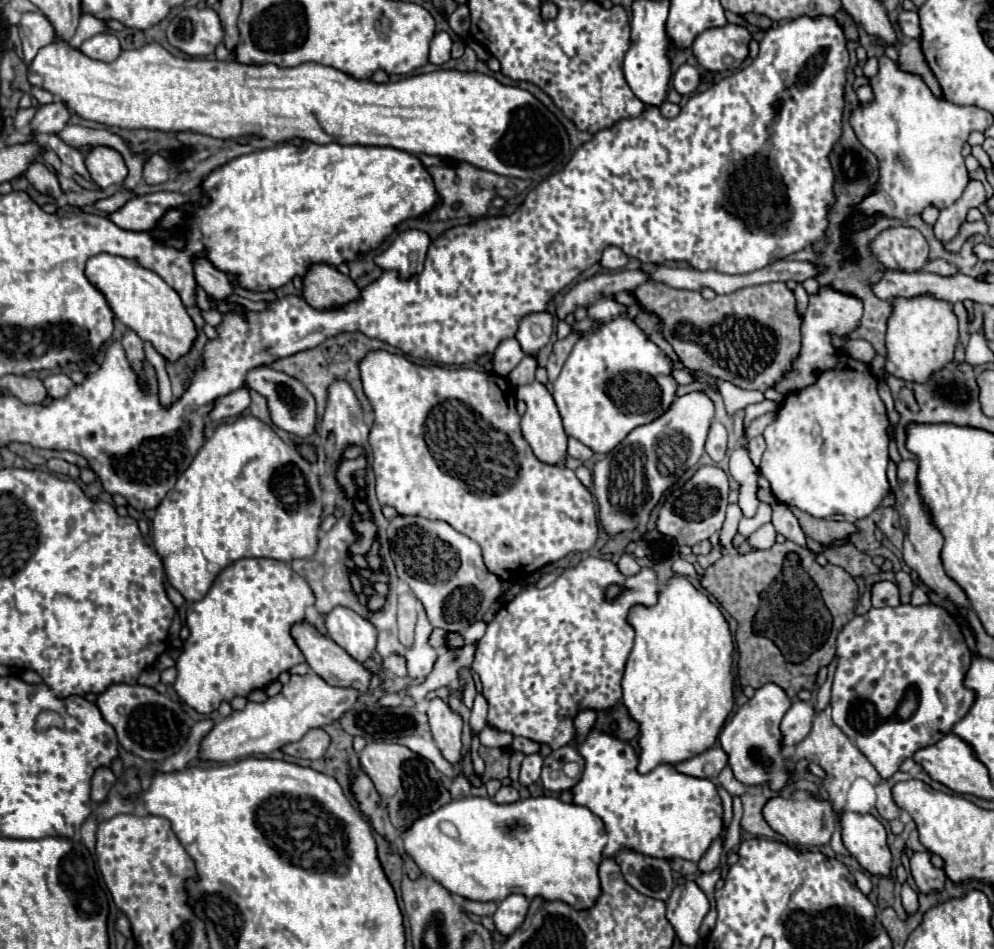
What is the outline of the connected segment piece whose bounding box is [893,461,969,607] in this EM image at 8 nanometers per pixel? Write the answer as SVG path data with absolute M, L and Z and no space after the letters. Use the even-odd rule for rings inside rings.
M901 461L897 465L897 481L899 487L893 491L895 495L895 511L901 517L901 529L905 533L905 541L903 541L903 559L905 563L917 571L919 579L927 585L927 589L931 589L933 593L945 593L949 601L953 601L959 607L969 607L969 599L963 593L963 589L947 577L943 563L941 563L941 549L943 549L943 535L941 531L935 527L933 519L931 519L931 511L929 507L923 503L923 497L919 495L919 481L917 481L917 471L919 465L915 461Z

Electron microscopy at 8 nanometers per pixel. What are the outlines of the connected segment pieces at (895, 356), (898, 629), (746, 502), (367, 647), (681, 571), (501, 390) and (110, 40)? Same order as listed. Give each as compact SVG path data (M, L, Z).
M923 295L913 299L893 299L893 315L887 321L887 363L885 371L903 381L925 383L953 361L959 341L957 317L951 305L935 297Z
M937 605L883 607L853 617L837 637L837 655L839 663L831 691L833 721L855 741L881 779L891 779L893 773L899 771L899 765L917 749L929 747L945 737L951 727L967 715L975 699L975 693L963 685L971 651L955 619Z
M735 449L729 459L729 475L739 483L739 507L743 509L745 517L755 515L759 499L755 497L757 491L757 475L759 469L751 463L747 451Z
M335 607L331 613L327 613L325 625L329 637L339 647L343 647L355 661L363 663L375 651L377 645L375 627L355 611L345 607Z
M677 559L675 563L672 564L672 570L677 573L677 575L689 575L689 577L697 577L697 573L693 571L693 565L689 563L689 561L685 561L685 559Z
M375 351L369 353L361 365L361 379L363 379L363 389L365 395L369 397L373 411L375 411L375 423L369 433L369 443L373 447L373 471L377 479L377 499L381 505L391 505L397 509L399 515L417 515L425 517L431 521L445 521L455 531L471 537L477 541L483 549L483 559L489 571L493 571L497 577L503 581L519 581L533 571L539 571L547 563L559 561L565 555L573 551L589 551L599 535L599 519L597 519L597 507L593 501L593 495L585 489L585 485L577 479L577 475L567 469L567 467L555 467L555 465L545 465L541 463L529 443L521 435L519 427L519 413L515 409L515 389L509 385L509 381L501 375L495 373L481 373L473 369L443 369L443 367L417 367L411 361L407 361L403 355L393 355L387 351Z
M101 33L101 35L95 35L95 37L87 39L81 45L81 51L83 51L83 55L87 55L91 59L115 61L119 57L119 53L121 53L121 47L119 47L119 39L115 35Z

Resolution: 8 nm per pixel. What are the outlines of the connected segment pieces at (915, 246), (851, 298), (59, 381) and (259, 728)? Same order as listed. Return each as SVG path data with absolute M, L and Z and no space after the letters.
M893 227L883 231L873 243L875 255L891 271L921 271L929 259L925 237L911 227Z
M821 285L815 295L809 295L809 307L801 323L801 351L795 357L791 371L787 371L783 379L775 385L775 391L779 391L781 395L789 395L813 383L817 373L835 367L837 351L831 347L831 333L849 335L853 329L857 329L861 313L863 313L863 301L847 291L837 291L829 285Z
M63 373L49 375L49 377L45 377L43 383L45 383L47 393L49 393L53 399L59 399L59 397L67 395L67 391L71 391L71 387L73 387L73 381L71 381L67 375L63 375Z
M313 671L307 675L291 675L291 681L283 685L283 693L269 697L267 703L247 703L243 711L233 711L229 717L217 721L213 729L201 741L201 761L231 763L243 757L271 753L287 743L299 741L309 729L325 727L337 721L349 711L359 693L355 689L331 687Z

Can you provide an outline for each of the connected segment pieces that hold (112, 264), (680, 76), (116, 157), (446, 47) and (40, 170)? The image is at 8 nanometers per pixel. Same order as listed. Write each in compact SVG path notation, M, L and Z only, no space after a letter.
M95 255L87 261L85 273L89 281L107 297L115 317L133 329L143 341L149 341L169 363L187 355L197 339L197 327L189 317L181 297L157 273L139 263L115 255Z
M681 65L673 75L673 87L681 95L691 95L699 85L699 71L691 65Z
M103 145L89 149L85 157L85 165L91 173L91 179L101 189L107 189L109 185L121 185L127 175L127 167L121 153Z
M437 33L431 41L429 61L433 65L443 65L451 59L451 37L447 33Z
M33 163L29 169L27 169L27 179L31 181L31 185L43 193L43 195L49 195L53 199L59 199L63 195L61 191L61 185L57 181L57 175L53 171L49 171L43 163Z

